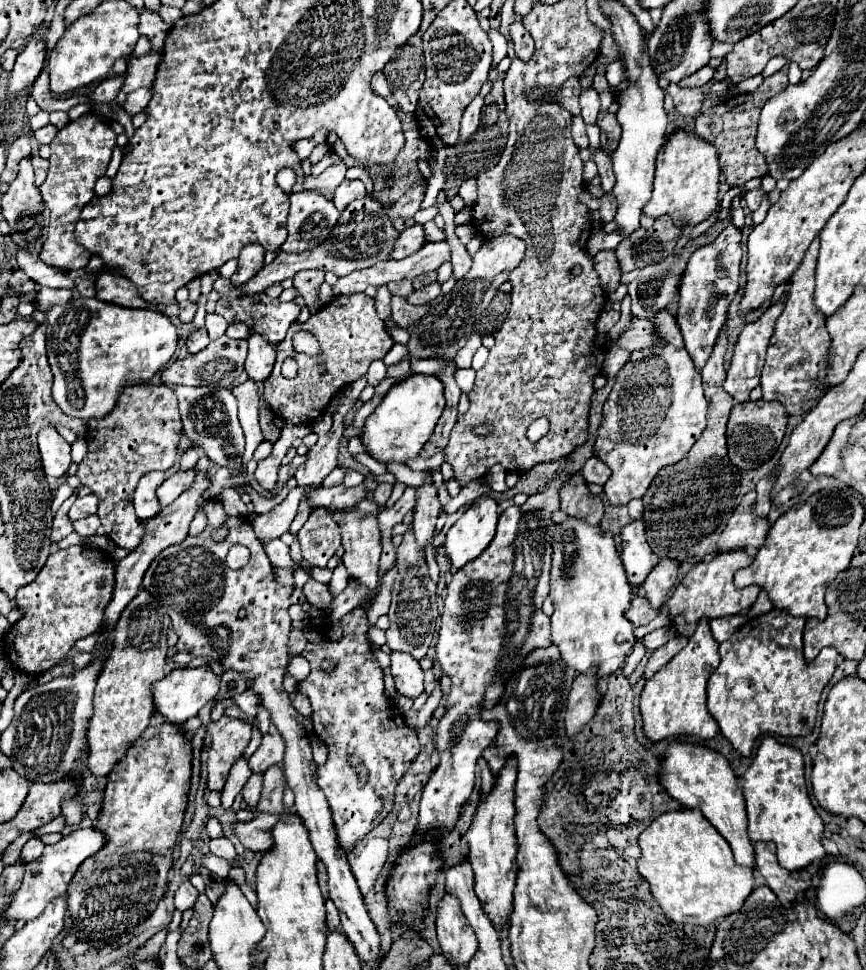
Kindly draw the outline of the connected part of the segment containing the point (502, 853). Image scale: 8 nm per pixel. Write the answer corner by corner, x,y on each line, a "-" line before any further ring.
509,758
505,768
499,772
493,790
481,800
475,820
467,830
469,842
469,862
475,872
475,894
483,906
483,912
489,916
491,924
497,930
509,922
513,910
513,888
517,878
517,836
515,836
515,780
517,780
517,762

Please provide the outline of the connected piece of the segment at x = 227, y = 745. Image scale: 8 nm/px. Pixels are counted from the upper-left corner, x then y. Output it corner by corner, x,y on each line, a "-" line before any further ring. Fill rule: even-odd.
223,716
217,722
209,722
207,732
211,736
207,788
221,792
231,766
243,756
251,740
251,724

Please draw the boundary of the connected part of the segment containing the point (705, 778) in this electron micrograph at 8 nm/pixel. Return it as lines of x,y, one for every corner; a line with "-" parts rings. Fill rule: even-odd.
673,742
665,750
665,756
661,762
661,772
659,772
659,782
669,792
671,798
685,804
687,808
699,808
705,814
705,818
729,842
737,864
753,868
755,852
753,852
753,844
747,836
745,800
743,800
743,794
739,792
737,778
721,752
701,746
701,744

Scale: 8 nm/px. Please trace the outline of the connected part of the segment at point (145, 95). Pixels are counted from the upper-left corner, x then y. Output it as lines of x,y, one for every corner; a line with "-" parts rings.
139,88
139,90
131,92
131,94
127,96
127,104
125,104
125,112
129,112
131,116
135,116
135,114
143,112
143,110
145,110
145,106
149,104
151,96
153,96
151,88

